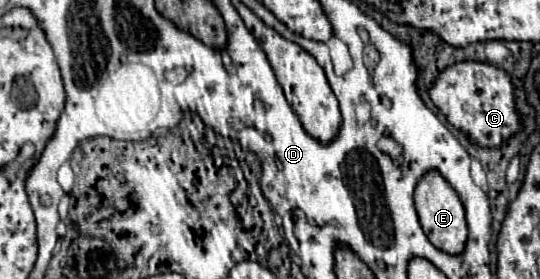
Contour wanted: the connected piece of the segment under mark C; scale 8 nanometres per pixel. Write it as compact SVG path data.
M460 61L450 65L450 69L442 69L428 89L428 95L448 123L466 133L478 147L500 147L514 133L522 131L524 119L516 111L512 77L490 63Z

